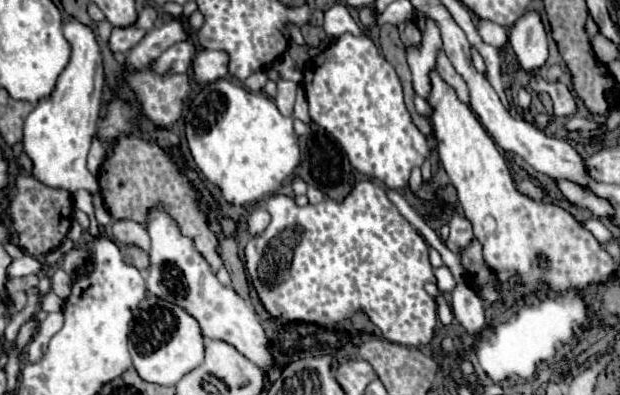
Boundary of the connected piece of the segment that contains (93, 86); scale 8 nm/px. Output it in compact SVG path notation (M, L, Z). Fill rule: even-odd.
M75 19L63 25L63 35L71 43L71 61L57 79L53 93L39 101L29 113L23 127L23 147L33 161L33 177L51 187L65 187L71 193L87 189L91 195L99 193L97 177L87 169L87 153L97 131L101 93L105 85L103 59L97 43L97 33L89 25Z

